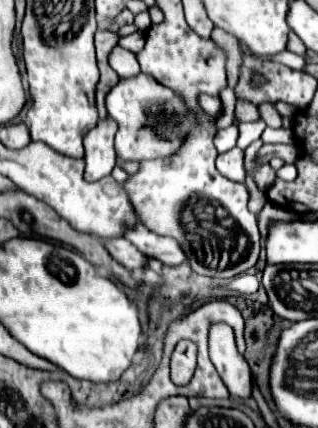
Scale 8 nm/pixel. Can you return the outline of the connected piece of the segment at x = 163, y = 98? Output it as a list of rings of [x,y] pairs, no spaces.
[[[139,72],[131,78],[119,78],[117,86],[107,94],[109,116],[117,120],[119,130],[115,136],[117,156],[123,160],[151,160],[173,156],[189,128],[195,124],[193,112],[183,104],[183,100],[167,86],[153,80],[153,76]]]

